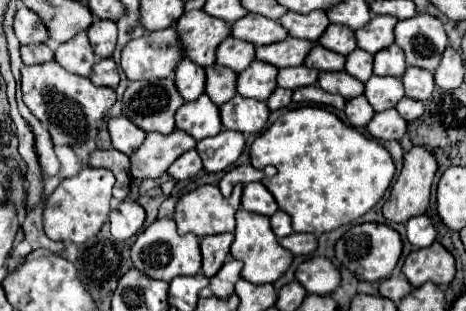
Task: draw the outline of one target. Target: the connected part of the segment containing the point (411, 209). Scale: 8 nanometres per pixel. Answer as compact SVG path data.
M412 148L404 154L404 168L382 208L388 222L406 222L426 212L436 168L436 158L428 150Z

